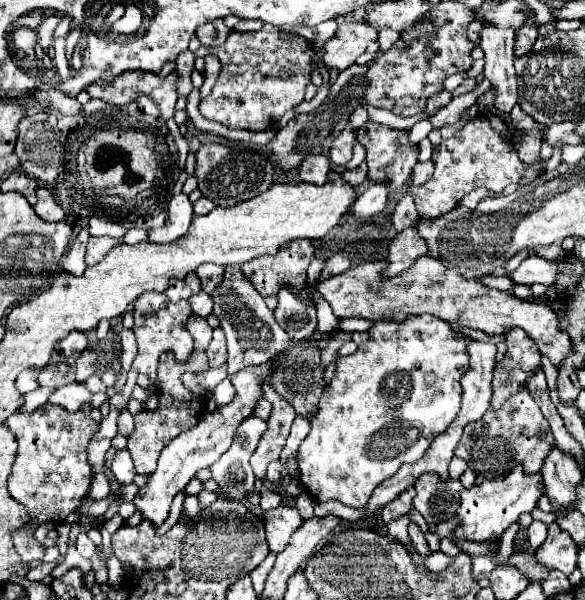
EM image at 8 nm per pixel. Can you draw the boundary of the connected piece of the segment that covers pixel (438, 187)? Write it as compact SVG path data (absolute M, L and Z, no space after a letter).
M478 116L472 122L466 122L456 136L442 140L438 146L432 148L432 164L434 174L428 182L414 186L408 184L408 194L414 198L416 210L420 218L440 218L442 214L456 208L456 204L472 192L472 188L488 188L496 194L500 194L510 184L530 184L534 176L538 176L540 162L526 168L522 162L518 162L518 154L512 148L512 142L502 138L490 128L490 122L486 116Z

